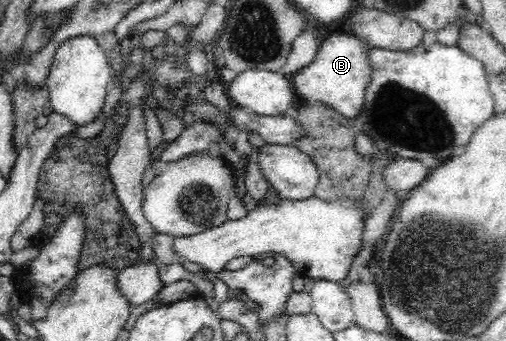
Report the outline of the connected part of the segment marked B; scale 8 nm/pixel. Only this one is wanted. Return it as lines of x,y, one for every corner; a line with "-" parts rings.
354,35
329,36
320,46
309,66
294,74
292,86
297,102
315,102
336,111
340,116
352,120
362,110
364,90
370,82
372,69
366,59
366,48
362,48

